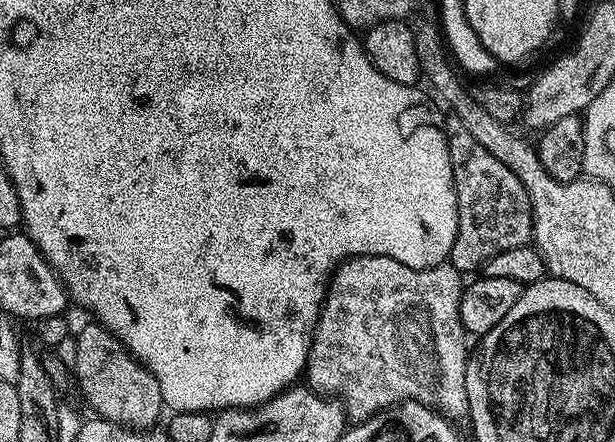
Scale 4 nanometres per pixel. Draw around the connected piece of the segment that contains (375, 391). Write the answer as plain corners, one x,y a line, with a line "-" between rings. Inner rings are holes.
353,256
344,260
335,269
327,285
327,297
323,300
319,320
315,323
315,332
311,336
311,349
307,355
306,383
320,393
337,398
343,406
343,411
347,413
348,421
351,422
367,420
376,412
393,404
402,404
404,400
418,400
426,408
434,408
452,424
462,425
462,420
468,419
469,416
469,398
465,386
465,374
469,359
469,348
467,352
469,334
463,328
459,317
459,297
463,295
464,290
464,285
459,284
459,280
461,280
461,274
450,262
438,264
436,268
410,268
388,256

